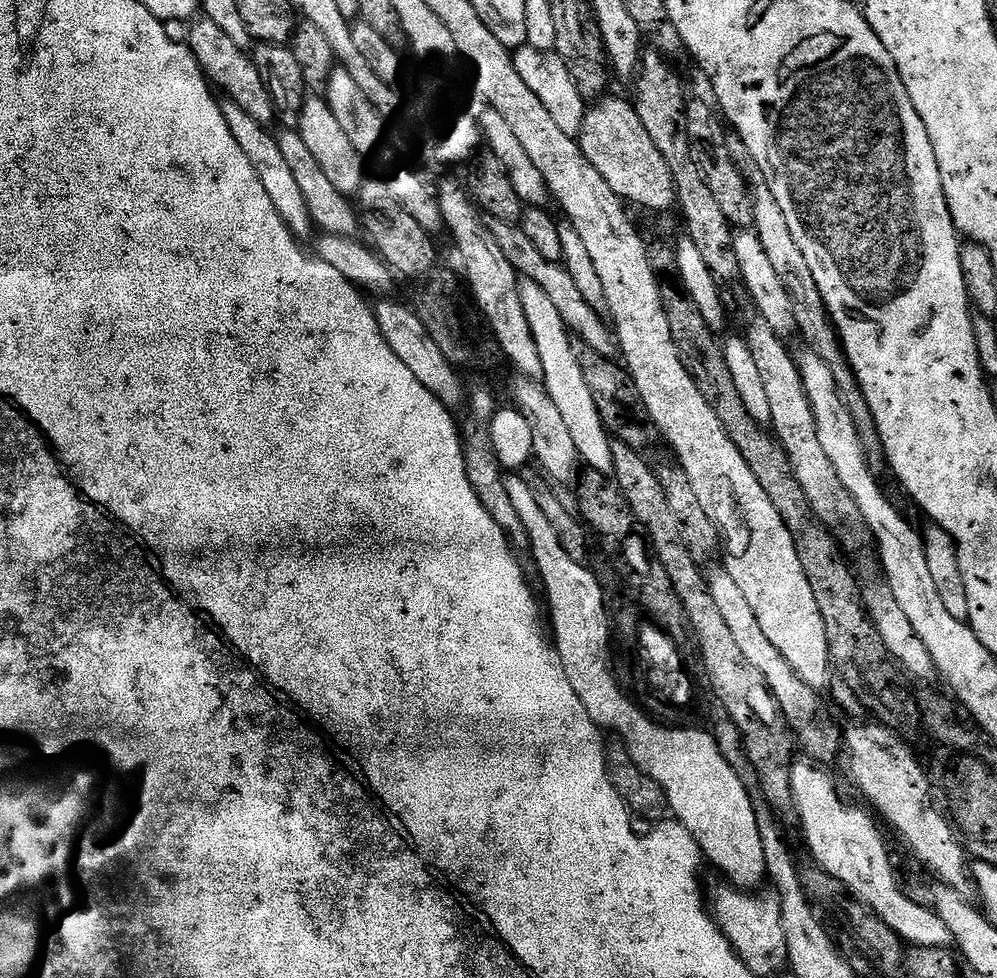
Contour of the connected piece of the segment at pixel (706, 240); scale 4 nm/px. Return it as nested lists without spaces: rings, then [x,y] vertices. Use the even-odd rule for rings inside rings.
[[[648,50],[643,53],[642,63],[638,69],[636,80],[636,97],[634,103],[638,117],[646,131],[650,134],[654,145],[662,150],[662,156],[674,174],[678,206],[684,210],[684,218],[688,222],[687,237],[697,244],[707,266],[720,282],[732,280],[740,276],[738,258],[735,257],[734,228],[728,223],[726,214],[722,214],[722,206],[710,194],[710,186],[706,182],[703,170],[692,152],[692,139],[688,134],[688,101],[684,96],[684,84],[680,76],[668,64],[659,51]]]

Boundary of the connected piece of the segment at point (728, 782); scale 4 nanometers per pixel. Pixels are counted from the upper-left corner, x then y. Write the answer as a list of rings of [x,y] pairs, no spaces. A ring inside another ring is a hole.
[[[704,730],[700,736],[688,736],[688,740],[625,740],[622,742],[629,761],[644,771],[668,795],[668,805],[673,817],[683,828],[694,834],[703,855],[726,876],[733,887],[756,890],[768,876],[766,850],[762,848],[756,804],[753,793],[744,785],[744,777],[722,754],[715,735]]]

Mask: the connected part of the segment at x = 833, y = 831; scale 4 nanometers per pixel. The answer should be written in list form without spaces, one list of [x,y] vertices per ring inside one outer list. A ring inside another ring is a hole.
[[[812,762],[800,763],[792,765],[793,799],[797,811],[800,810],[804,834],[812,850],[811,859],[843,884],[861,904],[871,908],[890,930],[900,935],[901,940],[917,948],[947,949],[953,939],[946,922],[942,922],[936,911],[923,909],[908,900],[907,891],[900,889],[888,844],[880,833],[881,825],[874,819],[873,813],[847,804],[840,797],[828,770]]]

